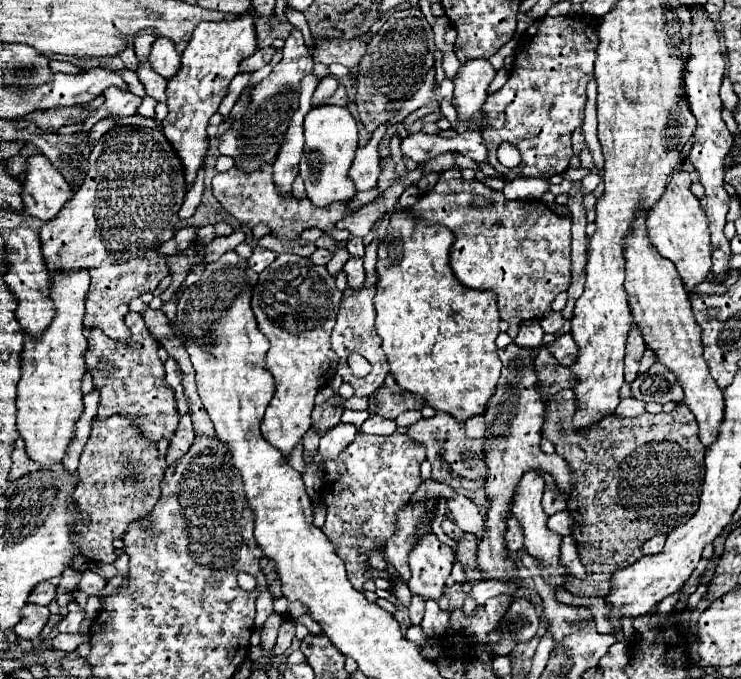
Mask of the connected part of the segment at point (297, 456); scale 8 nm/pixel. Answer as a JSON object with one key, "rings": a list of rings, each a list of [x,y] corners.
{"rings":[[[303,440],[293,449],[287,463],[299,473],[304,473],[305,467],[302,465]]]}

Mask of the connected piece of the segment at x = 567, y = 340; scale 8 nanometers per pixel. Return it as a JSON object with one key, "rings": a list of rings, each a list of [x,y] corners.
{"rings":[[[564,333],[562,337],[554,339],[554,341],[550,343],[550,351],[552,351],[552,355],[556,357],[556,361],[558,361],[560,365],[572,367],[572,365],[576,363],[578,345],[576,345],[576,341],[572,339],[570,333]]]}

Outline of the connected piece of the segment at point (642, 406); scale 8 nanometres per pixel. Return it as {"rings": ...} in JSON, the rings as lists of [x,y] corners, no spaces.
{"rings":[[[634,397],[622,399],[620,405],[616,407],[616,415],[620,415],[620,417],[634,417],[636,413],[644,413],[644,411],[646,411],[646,403],[638,401]]]}

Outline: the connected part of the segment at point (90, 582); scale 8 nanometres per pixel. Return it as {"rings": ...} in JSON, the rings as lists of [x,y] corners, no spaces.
{"rings":[[[84,571],[82,573],[82,581],[80,581],[80,589],[86,593],[86,595],[100,595],[102,591],[104,591],[104,587],[106,587],[106,579],[104,577],[100,577],[98,573],[94,573],[94,571]]]}

